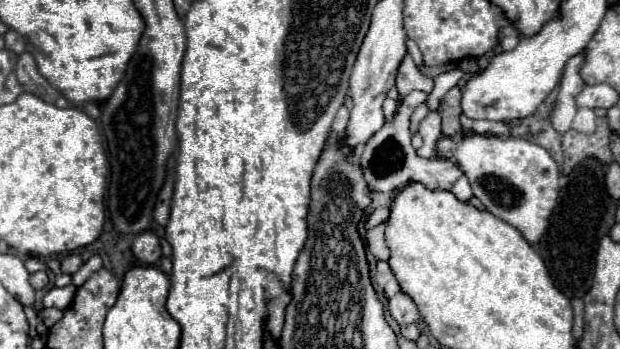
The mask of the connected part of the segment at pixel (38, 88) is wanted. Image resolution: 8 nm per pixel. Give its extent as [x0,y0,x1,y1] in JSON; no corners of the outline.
[16,52,60,102]

